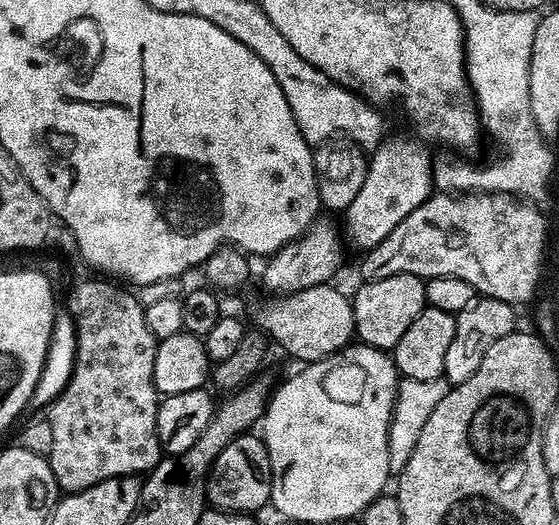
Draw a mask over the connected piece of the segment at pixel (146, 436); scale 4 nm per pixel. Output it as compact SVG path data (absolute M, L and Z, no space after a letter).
M107 278L95 279L99 280L83 280L73 285L67 296L67 312L75 316L75 365L67 385L45 412L49 430L53 430L53 446L49 453L51 472L56 485L67 494L84 492L89 486L109 478L146 474L161 459L157 438L157 410L161 397L153 382L155 335L145 322L144 305L139 305L133 293L126 292L131 290Z

